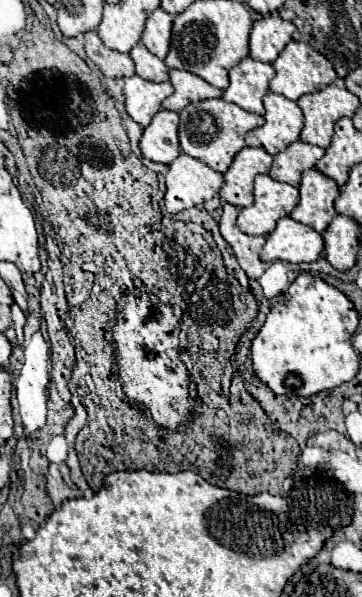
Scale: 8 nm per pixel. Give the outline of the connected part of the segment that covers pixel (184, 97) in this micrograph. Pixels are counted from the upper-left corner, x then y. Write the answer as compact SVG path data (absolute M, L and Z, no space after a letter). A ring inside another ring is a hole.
M169 70L169 80L175 86L173 96L165 98L163 108L165 110L183 110L187 104L195 104L207 98L219 98L223 94L223 90L211 86L209 82L205 82L203 78L199 78L197 74L191 74L187 70Z

